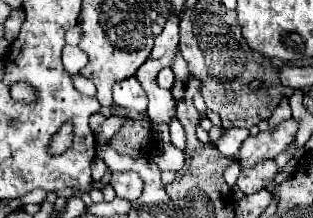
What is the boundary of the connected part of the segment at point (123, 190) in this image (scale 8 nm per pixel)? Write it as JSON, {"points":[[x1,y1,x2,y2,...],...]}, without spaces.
{"points":[[127,171,127,173,113,173,111,175,111,185,117,193,117,197,135,201,141,197,143,191,143,179,135,173,135,171]]}

